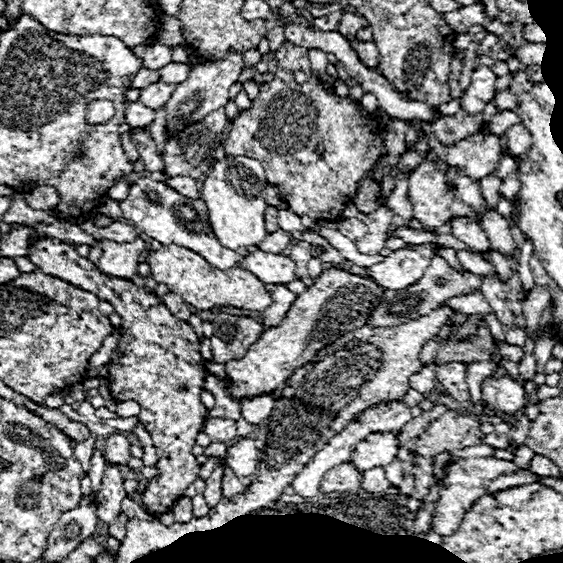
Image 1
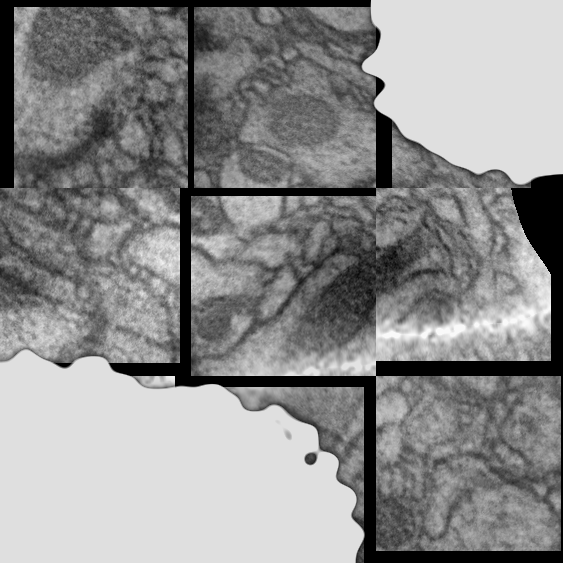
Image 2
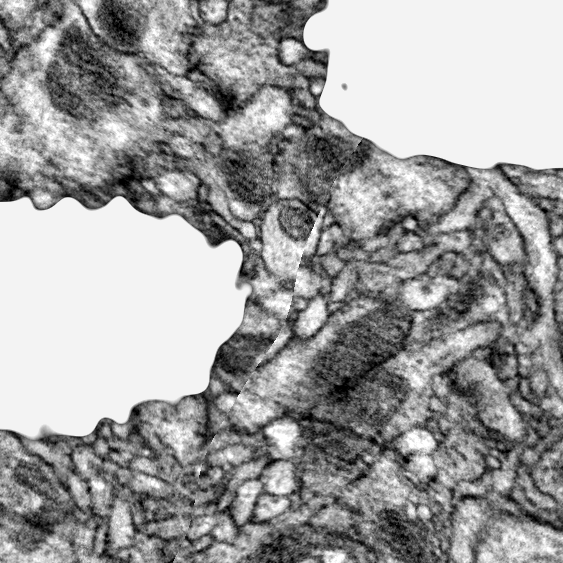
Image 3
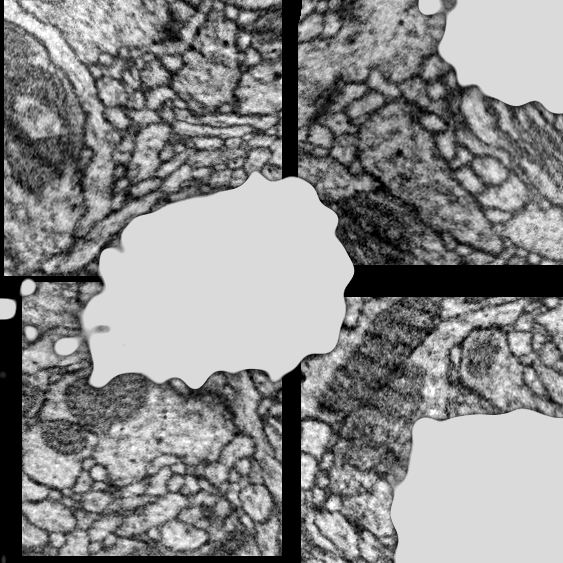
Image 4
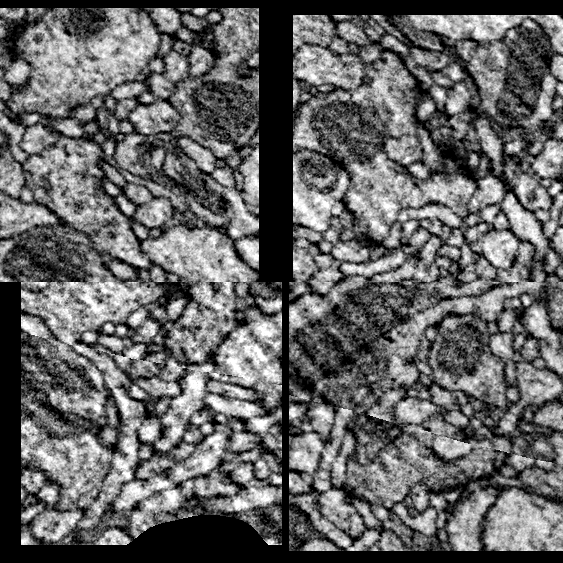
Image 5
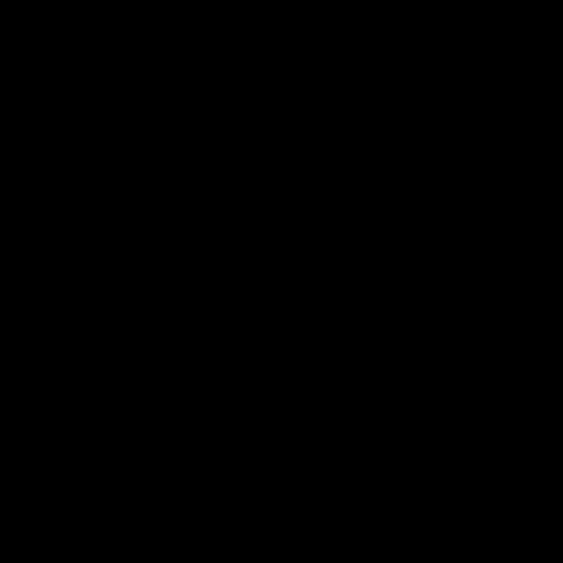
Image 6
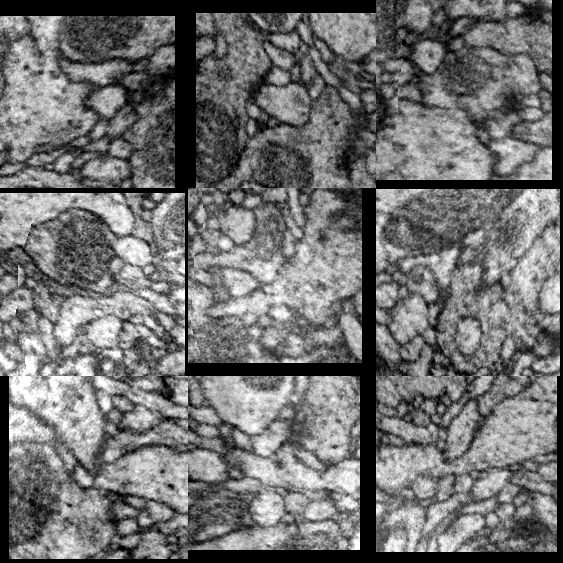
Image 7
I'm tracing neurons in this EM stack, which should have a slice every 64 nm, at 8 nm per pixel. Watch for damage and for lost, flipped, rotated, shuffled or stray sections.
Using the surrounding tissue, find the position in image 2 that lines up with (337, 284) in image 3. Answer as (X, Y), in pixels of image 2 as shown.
(310, 243)

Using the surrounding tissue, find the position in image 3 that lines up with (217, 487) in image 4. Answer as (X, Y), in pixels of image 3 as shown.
(456, 237)

